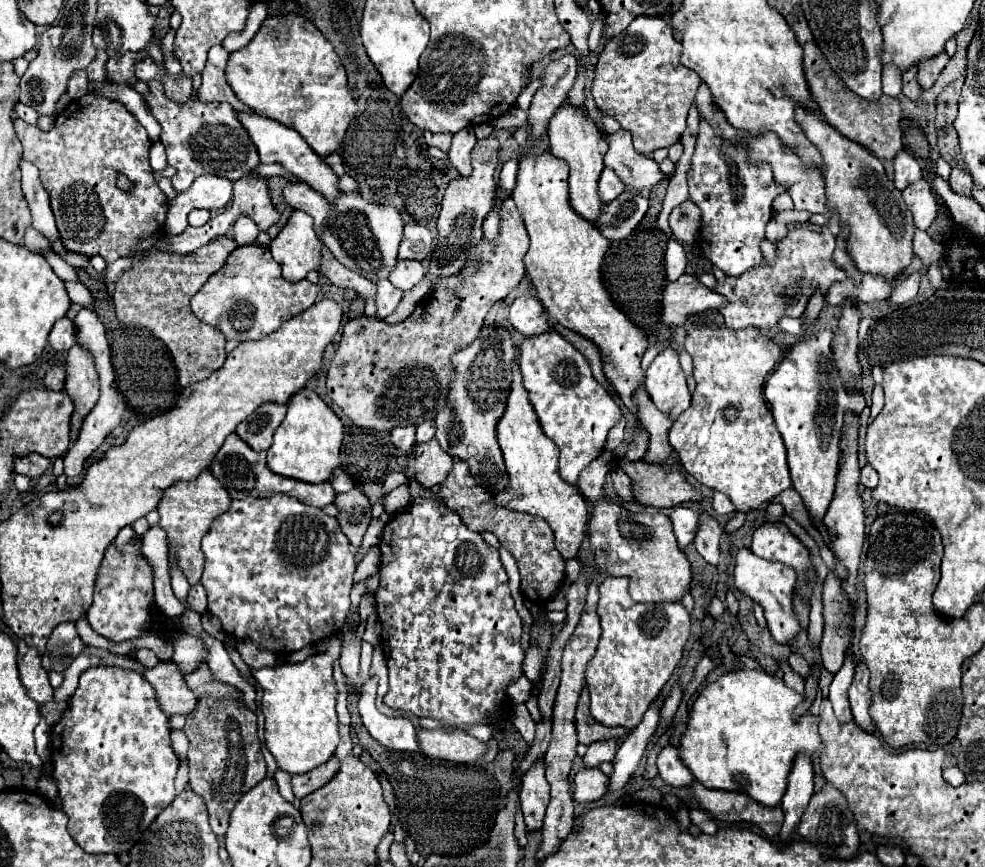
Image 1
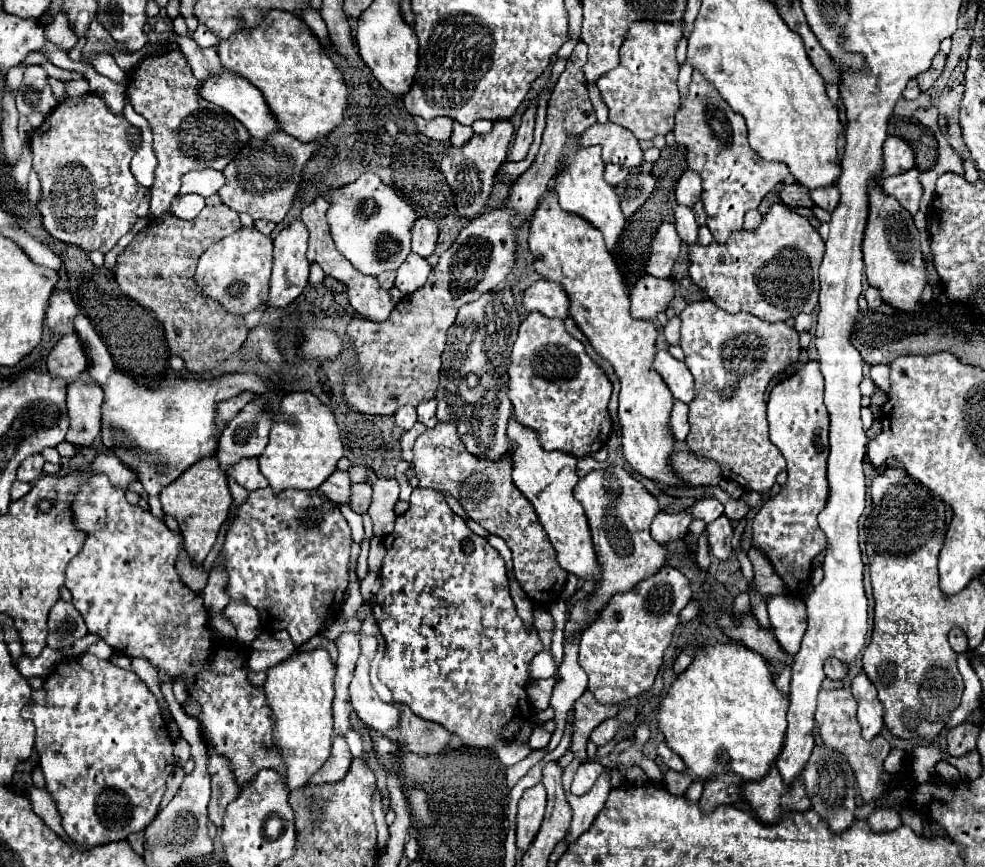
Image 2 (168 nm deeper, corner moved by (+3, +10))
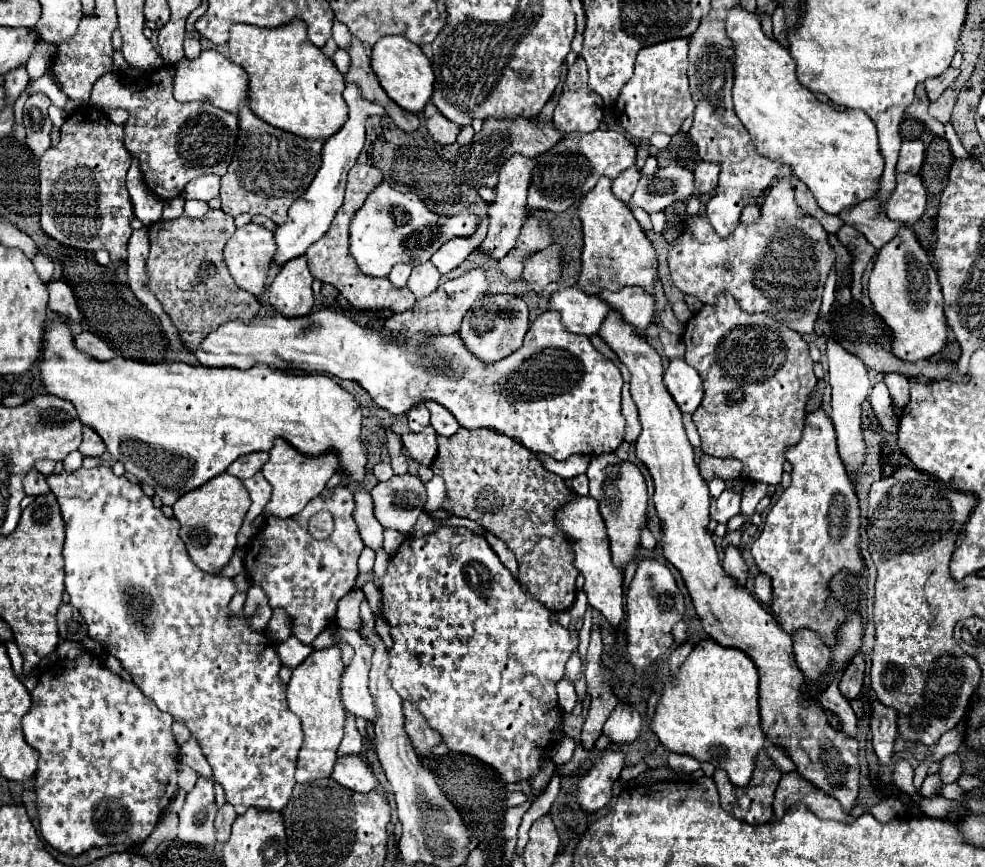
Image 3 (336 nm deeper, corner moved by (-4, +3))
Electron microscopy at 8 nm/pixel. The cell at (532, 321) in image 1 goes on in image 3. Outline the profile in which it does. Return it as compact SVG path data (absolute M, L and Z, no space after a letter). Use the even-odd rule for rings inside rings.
M564 287L552 293L548 309L562 315L562 325L570 333L578 335L596 335L600 323L608 315L610 307L596 295L586 295L580 287Z

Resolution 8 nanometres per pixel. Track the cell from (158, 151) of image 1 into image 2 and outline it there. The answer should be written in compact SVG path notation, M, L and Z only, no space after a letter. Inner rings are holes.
M95 54L93 56L93 66L97 68L97 72L105 74L111 80L119 80L119 84L123 84L123 88L127 88L125 72L115 64L115 60L113 60L111 54Z

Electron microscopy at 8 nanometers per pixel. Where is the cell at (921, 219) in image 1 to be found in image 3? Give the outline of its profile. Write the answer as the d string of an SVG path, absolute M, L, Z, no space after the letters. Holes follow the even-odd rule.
M898 173L896 189L888 201L886 215L906 225L914 225L922 217L924 209L926 209L926 189L922 185L920 175Z

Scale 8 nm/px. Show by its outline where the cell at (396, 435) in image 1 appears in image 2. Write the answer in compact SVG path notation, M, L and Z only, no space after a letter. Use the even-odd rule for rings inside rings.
M405 404L401 406L397 412L395 412L395 424L401 428L401 430L409 430L413 428L413 424L417 422L417 412L411 404Z

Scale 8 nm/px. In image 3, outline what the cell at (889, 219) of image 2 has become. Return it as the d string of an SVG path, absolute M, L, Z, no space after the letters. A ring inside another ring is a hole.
M902 227L876 255L868 281L868 295L876 313L890 325L894 333L892 353L904 361L928 359L946 343L946 317L942 309L942 291L938 275L920 245L912 227Z

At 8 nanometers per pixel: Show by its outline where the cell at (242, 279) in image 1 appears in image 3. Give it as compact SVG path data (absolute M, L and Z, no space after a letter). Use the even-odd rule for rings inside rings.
M248 223L244 227L238 227L236 233L232 235L232 239L226 243L224 263L240 289L252 293L254 297L260 297L266 287L266 279L268 279L268 271L270 271L274 253L276 253L274 235L256 223Z

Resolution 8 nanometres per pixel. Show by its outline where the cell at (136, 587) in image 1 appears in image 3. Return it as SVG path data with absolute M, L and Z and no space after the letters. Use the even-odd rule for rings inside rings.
M94 467L94 469L78 469L74 473L62 471L60 475L50 473L48 475L48 485L50 491L56 495L60 509L62 509L62 517L66 523L66 543L64 543L64 571L66 571L66 591L70 595L70 603L82 613L86 625L88 625L88 635L98 641L110 655L114 655L116 659L120 659L122 667L126 671L132 673L134 683L142 689L144 695L148 695L158 709L168 711L174 719L180 719L188 725L190 733L198 739L204 757L208 759L212 773L214 773L214 781L220 783L226 791L226 801L232 803L236 807L236 813L244 813L248 807L258 807L258 809L272 809L272 811L280 811L290 795L292 789L296 785L294 779L294 771L296 771L296 759L298 759L298 751L300 751L300 741L302 741L302 733L300 733L300 719L288 709L286 703L286 687L282 685L278 671L282 667L276 649L272 645L272 641L264 635L264 633L256 633L252 631L244 619L242 613L236 619L228 617L228 603L232 599L232 595L236 593L234 581L228 577L216 577L210 573L204 573L202 569L198 569L192 559L188 557L186 545L180 539L178 531L180 525L176 519L166 519L164 513L156 507L152 507L152 499L148 495L144 495L144 491L140 489L140 485L136 485L136 481L128 479L128 477L116 477L112 473L110 467Z

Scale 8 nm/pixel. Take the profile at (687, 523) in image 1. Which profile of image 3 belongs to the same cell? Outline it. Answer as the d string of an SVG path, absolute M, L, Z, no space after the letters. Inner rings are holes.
M724 491L716 501L710 505L710 517L718 523L726 523L734 515L740 513L740 493Z

